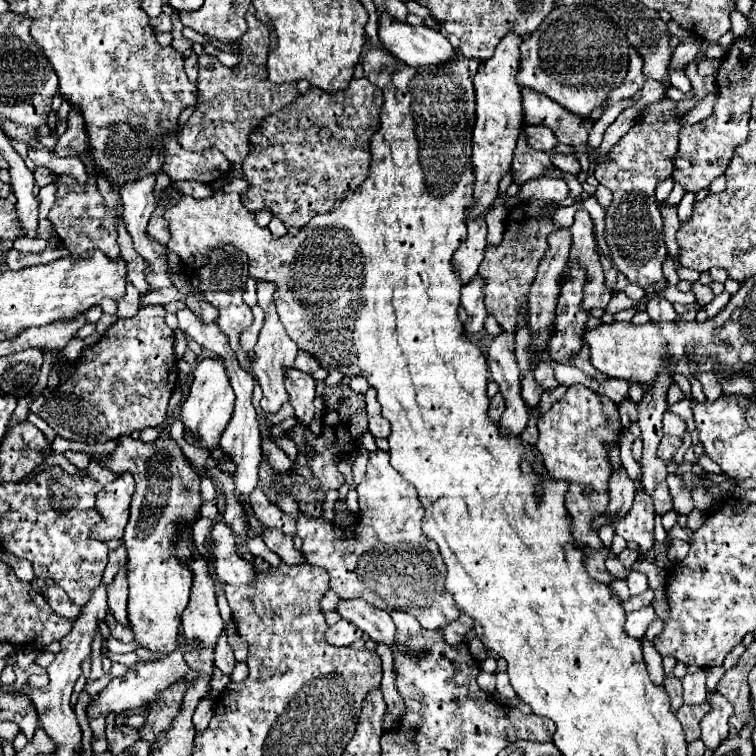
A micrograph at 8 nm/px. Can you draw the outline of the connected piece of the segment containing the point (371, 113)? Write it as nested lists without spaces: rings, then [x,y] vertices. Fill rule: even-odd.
[[[352,78],[344,92],[330,94],[320,88],[308,88],[296,102],[264,118],[260,128],[250,136],[252,148],[242,162],[244,178],[250,182],[250,190],[242,194],[242,204],[250,212],[264,206],[270,208],[272,214],[286,224],[290,236],[300,232],[314,216],[330,212],[346,192],[352,192],[368,178],[372,162],[370,140],[380,126],[382,100],[380,88],[370,84],[368,78]]]

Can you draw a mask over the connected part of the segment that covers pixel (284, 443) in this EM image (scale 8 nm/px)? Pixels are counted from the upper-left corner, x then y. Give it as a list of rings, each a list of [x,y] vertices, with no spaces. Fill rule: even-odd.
[[[272,426],[268,427],[269,438],[271,438],[287,454],[292,462],[295,462],[299,454],[297,446],[287,437],[283,437],[282,439],[273,437],[271,428]]]

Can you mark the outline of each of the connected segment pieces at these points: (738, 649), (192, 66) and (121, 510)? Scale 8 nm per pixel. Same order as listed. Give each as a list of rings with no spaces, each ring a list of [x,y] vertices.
[[[740,644],[733,648],[733,650],[726,656],[724,660],[723,668],[725,669],[725,671],[728,671],[729,668],[734,668],[736,666],[740,656],[745,650],[746,647],[743,644]]]
[[[190,54],[188,58],[184,58],[184,70],[188,74],[188,80],[192,84],[196,84],[196,80],[198,80],[198,56],[196,54]]]
[[[130,472],[118,474],[112,484],[106,484],[104,490],[96,496],[96,508],[102,514],[100,524],[92,528],[96,540],[108,542],[112,538],[122,540],[124,528],[130,518],[130,498],[134,494],[134,478]]]

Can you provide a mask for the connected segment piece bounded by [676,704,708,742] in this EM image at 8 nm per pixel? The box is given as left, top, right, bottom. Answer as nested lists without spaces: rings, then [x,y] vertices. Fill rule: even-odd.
[[[700,704],[700,706],[682,706],[676,716],[684,728],[686,734],[686,742],[692,742],[696,738],[700,738],[700,718],[708,712],[708,704]]]

